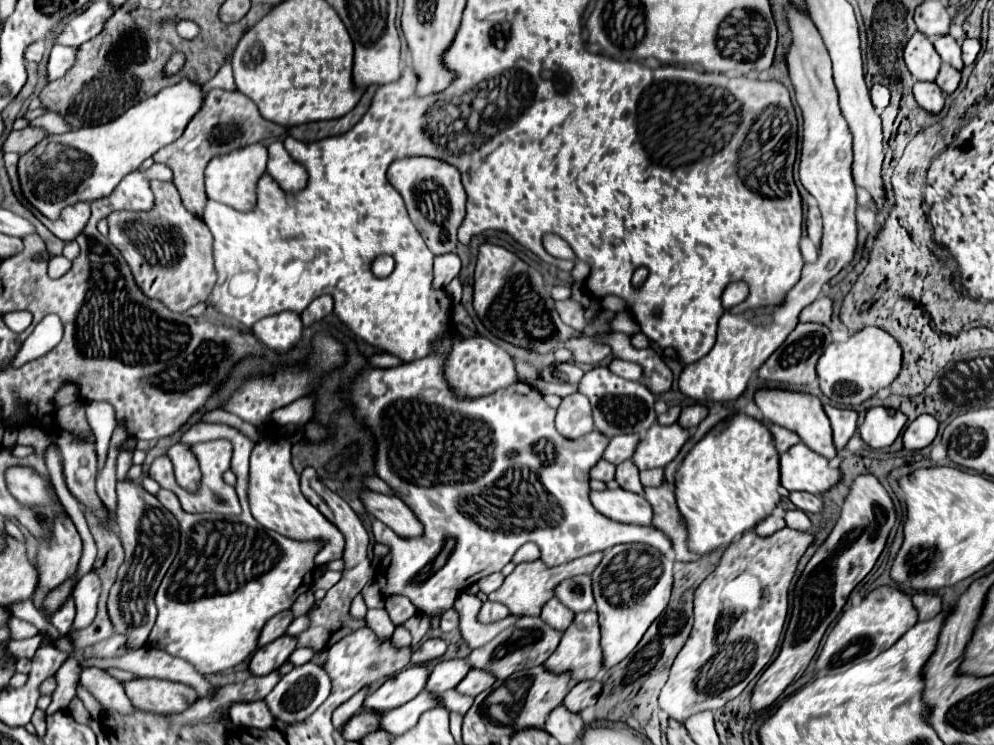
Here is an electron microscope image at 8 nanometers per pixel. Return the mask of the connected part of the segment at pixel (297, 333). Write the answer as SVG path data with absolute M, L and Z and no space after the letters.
M280 312L268 318L262 318L254 324L254 336L260 338L268 348L286 352L302 336L302 320L296 312Z

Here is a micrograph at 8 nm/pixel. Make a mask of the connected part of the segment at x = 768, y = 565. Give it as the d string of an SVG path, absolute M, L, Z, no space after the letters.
M782 528L768 538L760 538L754 532L744 532L738 540L730 542L722 554L722 560L694 592L692 634L676 656L670 678L660 692L660 708L672 720L684 722L694 712L702 710L716 712L726 702L734 700L772 662L788 614L788 586L794 578L800 558L812 542L814 530L800 532L794 528Z

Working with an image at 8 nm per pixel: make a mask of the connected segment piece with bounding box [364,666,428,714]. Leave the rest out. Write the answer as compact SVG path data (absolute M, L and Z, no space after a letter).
M408 666L400 674L388 678L372 696L366 696L364 710L372 710L384 714L392 708L398 708L412 698L416 698L426 686L428 668L424 666Z

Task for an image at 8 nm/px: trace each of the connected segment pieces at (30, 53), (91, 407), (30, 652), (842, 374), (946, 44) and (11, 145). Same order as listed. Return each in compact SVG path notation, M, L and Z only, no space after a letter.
M35 42L25 51L25 59L39 63L45 54L45 44L43 42Z
M88 402L86 404L86 416L92 426L92 432L96 434L96 456L98 456L98 472L104 468L106 456L108 456L108 446L112 432L116 428L114 420L114 408L106 402Z
M40 634L30 640L10 640L10 650L16 658L32 658L40 644Z
M866 326L860 332L856 332L856 336L852 336L850 340L830 344L824 350L824 354L820 356L820 360L818 360L820 390L828 398L836 400L836 404L840 404L840 406L858 406L858 404L870 400L878 390L890 386L896 380L896 376L900 374L900 370L902 370L902 348L900 348L900 342L892 334L888 334L886 330L882 330L878 326Z
M950 34L938 36L934 40L934 48L940 54L942 62L946 62L946 64L950 64L950 66L954 66L958 70L962 70L964 64L962 64L962 58L960 58L960 46L958 46L958 42Z
M26 126L24 130L18 132L10 132L8 138L2 144L4 152L16 152L16 154L26 154L26 150L34 148L34 144L38 144L38 140L42 140L46 136L46 132L42 132L40 128L30 128Z

